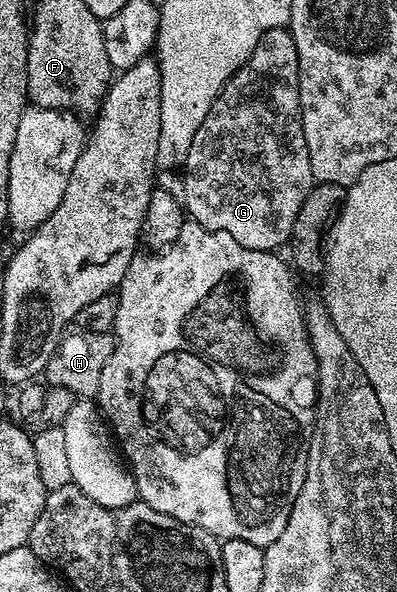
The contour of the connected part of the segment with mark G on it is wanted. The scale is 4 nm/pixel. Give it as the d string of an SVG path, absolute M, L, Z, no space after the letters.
M287 28L266 31L247 63L225 83L190 143L183 173L182 204L191 220L210 231L234 235L242 247L276 251L279 245L289 244L294 219L310 195L314 178L300 114L298 51Z

